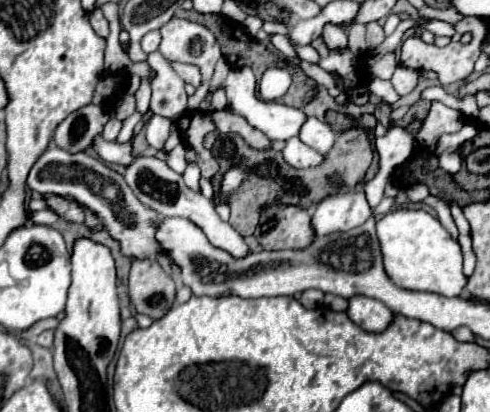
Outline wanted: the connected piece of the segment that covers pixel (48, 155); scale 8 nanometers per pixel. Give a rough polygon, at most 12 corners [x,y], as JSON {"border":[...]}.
{"border":[[51,145],[27,185],[99,215],[129,259],[181,267],[155,239],[159,213],[91,153]]}

